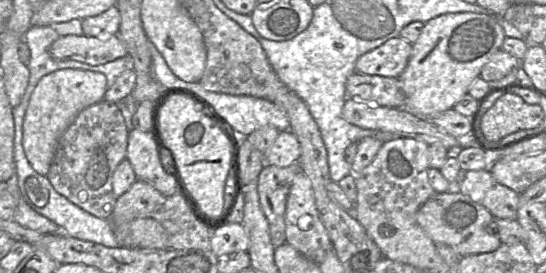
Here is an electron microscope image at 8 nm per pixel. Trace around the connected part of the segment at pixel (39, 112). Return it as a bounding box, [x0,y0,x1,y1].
[23,68,107,176]

